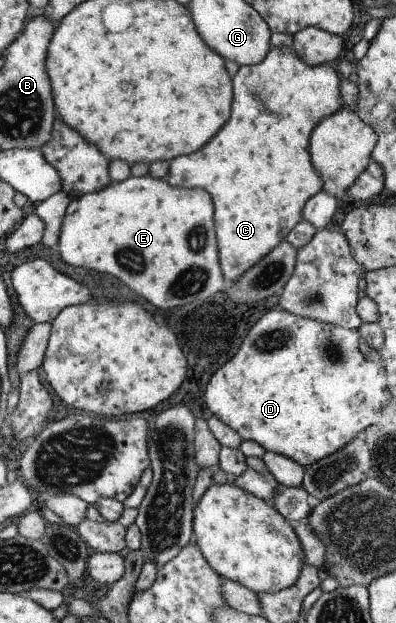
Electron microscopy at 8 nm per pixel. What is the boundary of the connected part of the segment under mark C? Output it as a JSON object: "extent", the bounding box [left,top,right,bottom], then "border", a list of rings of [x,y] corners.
{"extent":[166,46,345,282],"border":[[[293,46],[271,47],[261,63],[239,66],[232,78],[232,116],[222,130],[202,150],[190,156],[177,156],[170,162],[166,178],[170,186],[204,188],[214,200],[219,263],[226,282],[234,282],[284,241],[290,230],[303,220],[306,201],[323,190],[323,180],[310,162],[308,140],[322,119],[345,107],[339,89],[341,78],[330,64],[306,64]]]}

